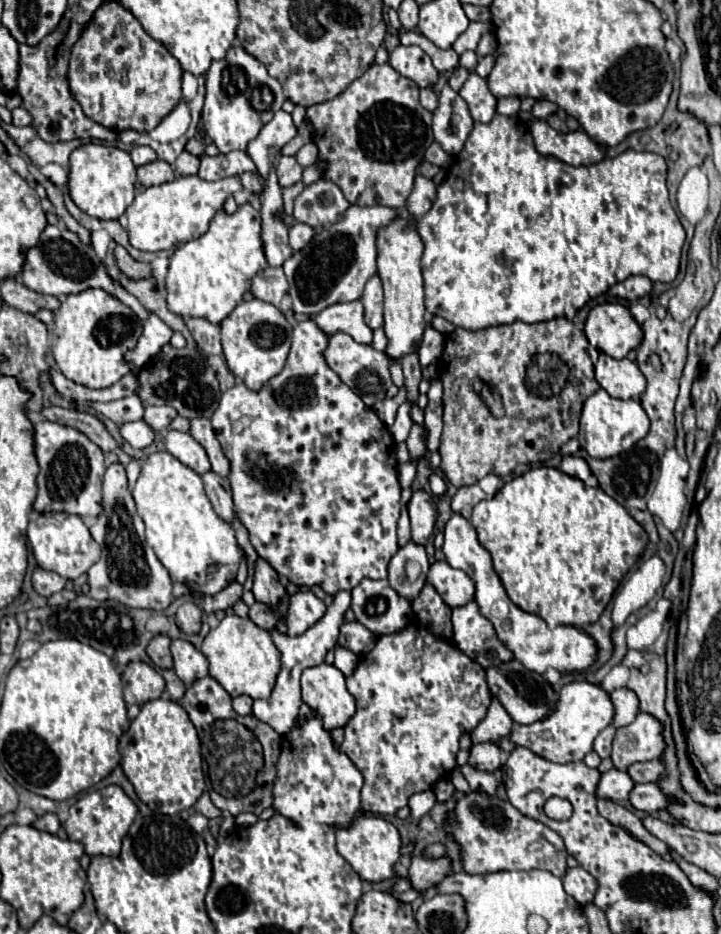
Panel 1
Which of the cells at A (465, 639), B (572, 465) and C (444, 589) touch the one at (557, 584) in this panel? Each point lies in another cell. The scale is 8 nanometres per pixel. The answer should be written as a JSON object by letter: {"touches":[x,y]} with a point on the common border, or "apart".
{"A":"apart","B":{"touches":[570,475]},"C":"apart"}

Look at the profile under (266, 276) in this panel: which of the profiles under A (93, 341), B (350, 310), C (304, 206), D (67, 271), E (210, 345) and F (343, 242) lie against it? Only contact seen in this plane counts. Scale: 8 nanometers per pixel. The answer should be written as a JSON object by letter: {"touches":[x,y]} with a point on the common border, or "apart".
{"A":"apart","B":"apart","C":"apart","D":"apart","E":"apart","F":{"touches":[286,279]}}

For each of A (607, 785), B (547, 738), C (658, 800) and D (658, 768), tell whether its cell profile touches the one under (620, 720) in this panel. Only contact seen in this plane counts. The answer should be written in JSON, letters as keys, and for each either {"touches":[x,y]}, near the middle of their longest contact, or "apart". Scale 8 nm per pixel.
{"A":"apart","B":{"touches":[613,706]},"C":"apart","D":"apart"}

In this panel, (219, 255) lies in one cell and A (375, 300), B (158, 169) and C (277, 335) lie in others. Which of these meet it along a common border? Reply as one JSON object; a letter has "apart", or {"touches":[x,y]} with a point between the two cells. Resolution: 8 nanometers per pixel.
{"A":"apart","B":"apart","C":{"touches":[231,311]}}

